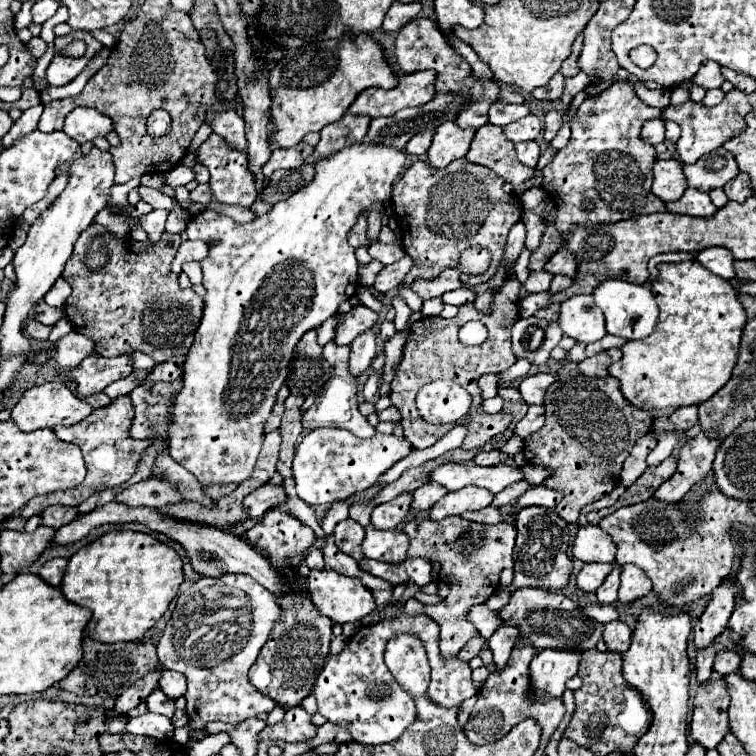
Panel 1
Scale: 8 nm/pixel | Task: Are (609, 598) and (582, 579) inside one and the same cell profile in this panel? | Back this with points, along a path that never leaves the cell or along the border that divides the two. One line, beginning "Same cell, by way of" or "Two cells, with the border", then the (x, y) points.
Two cells, with the border (594, 593), (601, 587), (601, 584), (603, 584), (603, 582), (607, 579), (607, 576), (610, 576), (610, 573), (614, 571), (614, 563)

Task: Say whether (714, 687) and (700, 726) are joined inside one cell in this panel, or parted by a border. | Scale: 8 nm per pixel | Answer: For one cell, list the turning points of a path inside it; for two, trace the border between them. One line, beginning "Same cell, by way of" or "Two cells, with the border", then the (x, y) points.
Same cell, by way of (702, 727)

